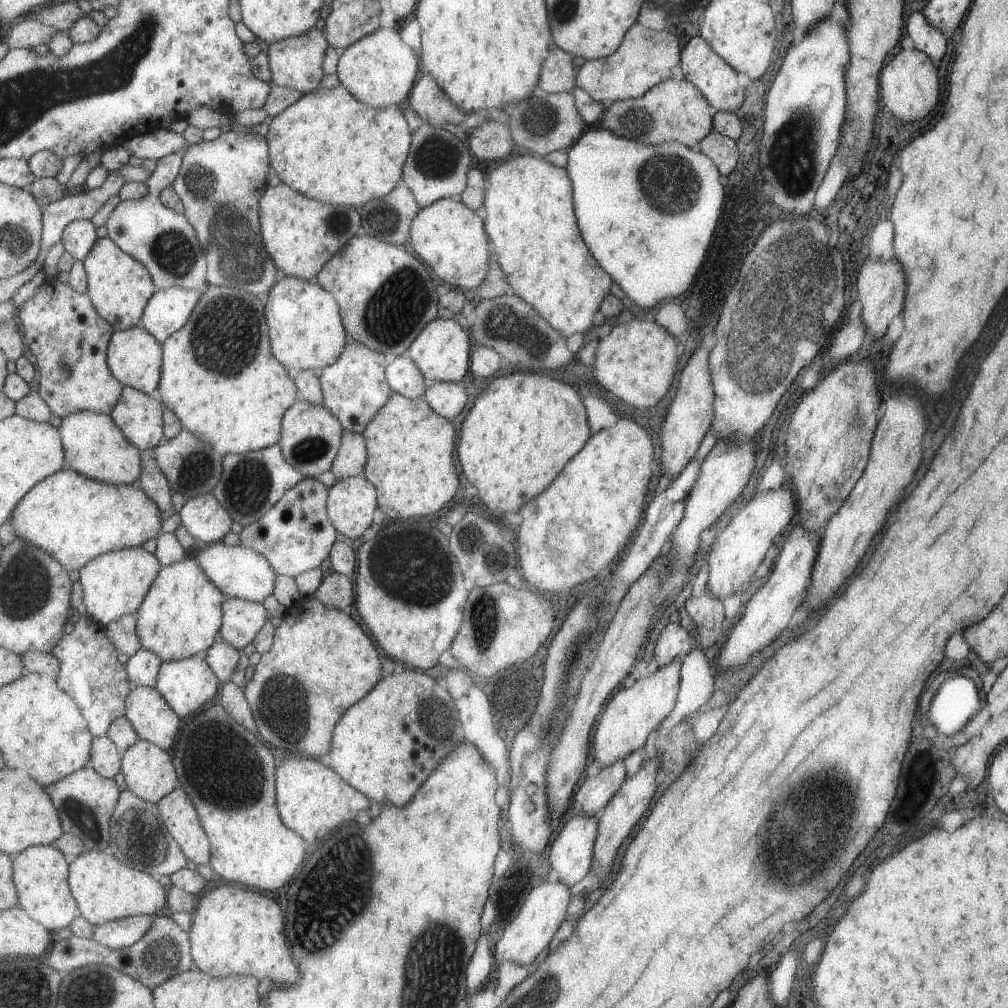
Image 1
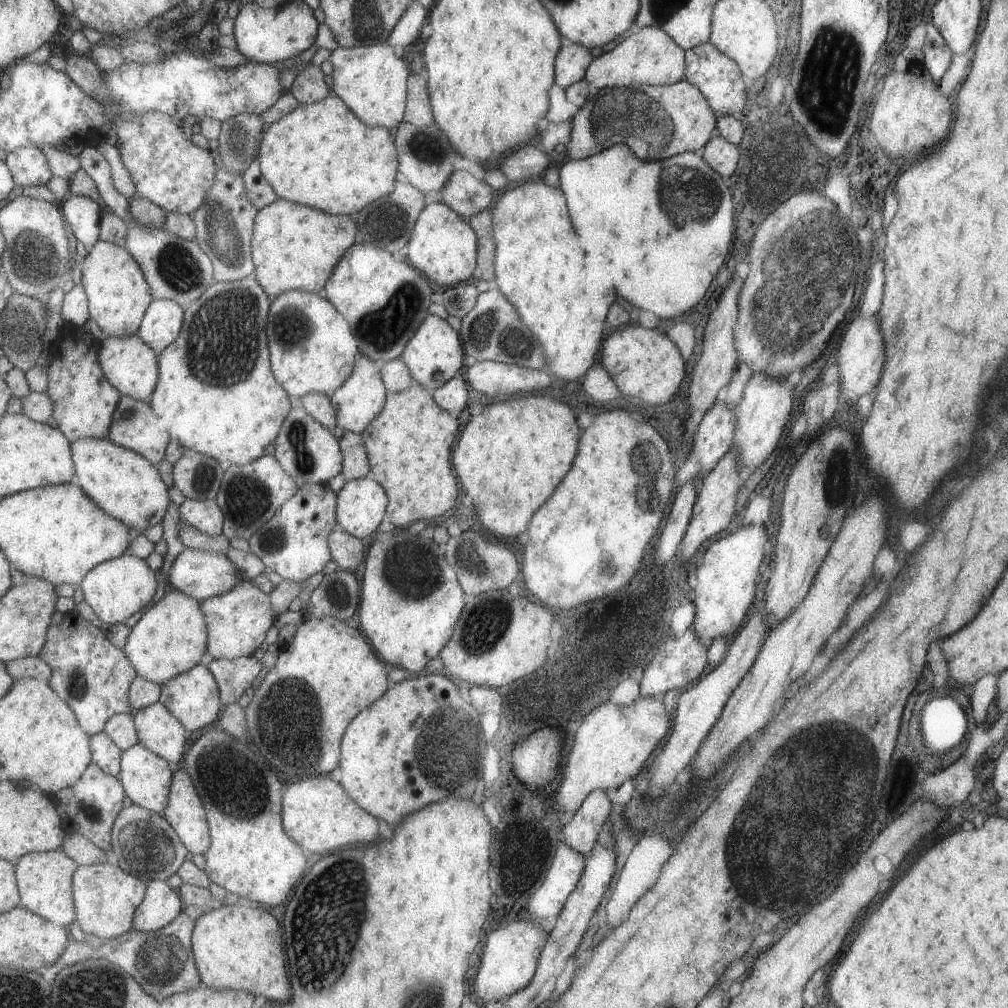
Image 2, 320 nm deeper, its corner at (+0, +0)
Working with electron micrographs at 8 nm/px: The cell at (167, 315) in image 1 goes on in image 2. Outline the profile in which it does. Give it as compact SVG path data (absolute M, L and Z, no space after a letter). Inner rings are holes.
M154 299L138 335L160 355L180 337L184 322L184 307L169 299Z

